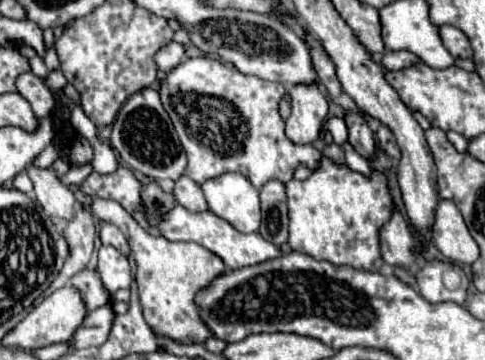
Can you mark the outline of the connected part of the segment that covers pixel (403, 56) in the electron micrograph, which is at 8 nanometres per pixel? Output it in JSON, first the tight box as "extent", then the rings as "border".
{"extent":[381,50,419,70],"border":[[[407,50],[387,52],[387,54],[381,58],[381,64],[383,64],[387,70],[401,70],[401,68],[413,66],[413,64],[417,64],[417,62],[419,62],[419,58],[417,58],[413,52],[407,52]]]}

